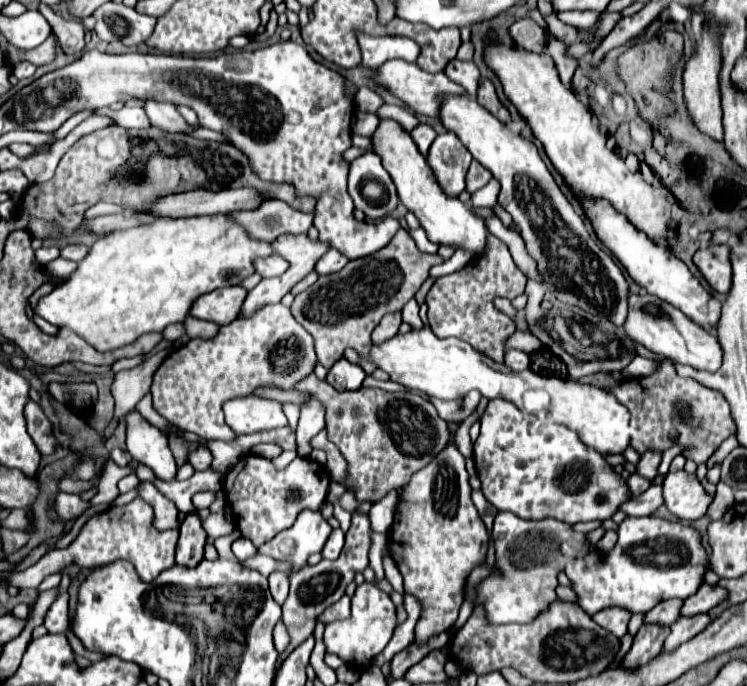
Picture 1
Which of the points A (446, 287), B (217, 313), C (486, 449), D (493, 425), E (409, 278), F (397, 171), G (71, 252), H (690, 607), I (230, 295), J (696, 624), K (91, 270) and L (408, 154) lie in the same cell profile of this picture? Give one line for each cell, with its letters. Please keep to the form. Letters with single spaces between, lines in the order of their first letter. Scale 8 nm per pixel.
A
B I
C D
E
F L
G
H
J
K

